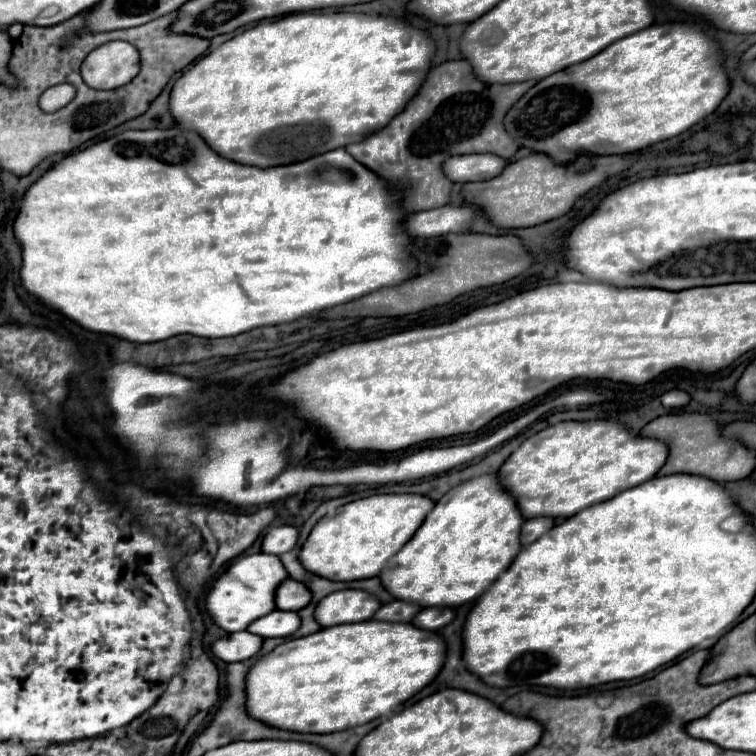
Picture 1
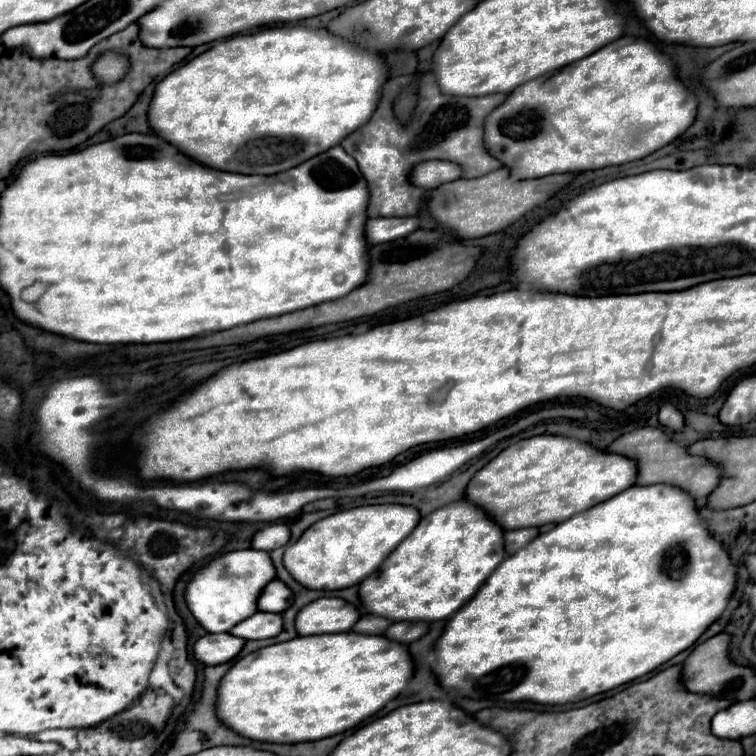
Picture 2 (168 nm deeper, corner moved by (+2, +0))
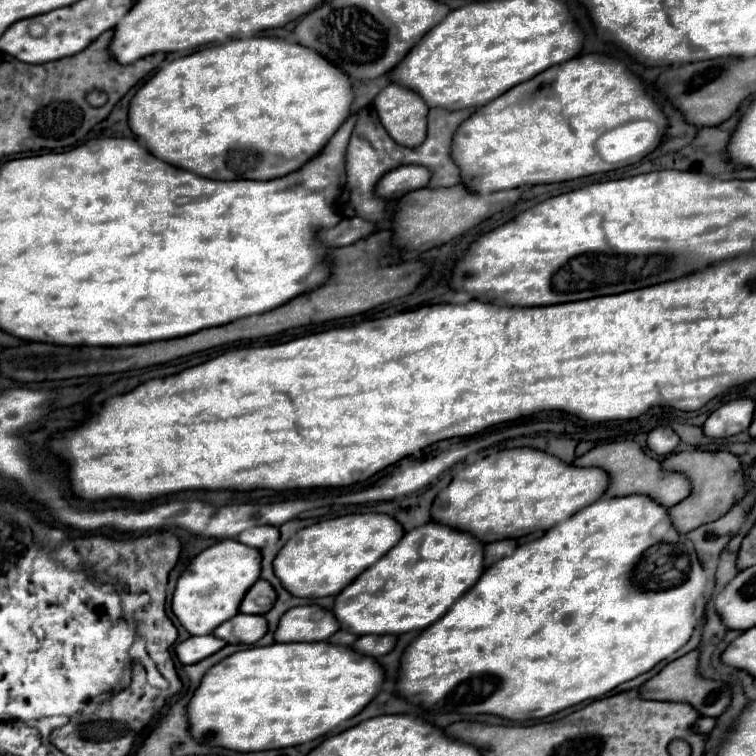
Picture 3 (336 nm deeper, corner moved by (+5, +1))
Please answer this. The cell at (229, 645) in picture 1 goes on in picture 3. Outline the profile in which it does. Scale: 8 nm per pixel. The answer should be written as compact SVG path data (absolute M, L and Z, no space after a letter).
M207 634L207 636L191 636L187 638L185 642L181 642L175 652L177 652L177 658L181 660L181 664L197 664L209 656L213 656L215 652L219 652L227 642L213 636L213 634Z

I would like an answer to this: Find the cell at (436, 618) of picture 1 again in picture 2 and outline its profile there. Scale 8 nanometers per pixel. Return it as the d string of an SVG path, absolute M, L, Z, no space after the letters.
M392 623L382 635L396 643L412 643L428 631L428 623Z

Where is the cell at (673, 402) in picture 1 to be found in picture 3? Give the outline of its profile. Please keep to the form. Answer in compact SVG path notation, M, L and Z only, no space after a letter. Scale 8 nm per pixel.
M657 426L657 428L653 428L653 430L649 432L647 444L649 444L649 448L651 448L655 454L663 456L663 454L673 452L673 448L679 444L679 436L677 436L677 432L675 432L673 428L669 428L669 426Z

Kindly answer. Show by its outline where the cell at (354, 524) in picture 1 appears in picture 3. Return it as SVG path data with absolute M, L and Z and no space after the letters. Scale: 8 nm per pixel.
M345 514L315 522L299 530L277 554L273 568L281 584L299 598L323 598L339 594L353 578L387 554L405 534L403 526L389 514Z

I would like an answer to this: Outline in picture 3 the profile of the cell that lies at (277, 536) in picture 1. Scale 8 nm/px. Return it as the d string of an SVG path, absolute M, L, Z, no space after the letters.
M255 526L255 528L249 528L245 532L241 532L237 536L239 542L243 542L245 546L251 546L251 548L263 548L267 544L275 544L279 540L279 528L275 526Z

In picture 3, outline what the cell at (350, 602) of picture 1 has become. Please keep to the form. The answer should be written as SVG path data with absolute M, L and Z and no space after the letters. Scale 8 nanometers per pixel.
M317 604L287 610L275 632L275 642L315 642L327 640L339 630L335 614Z

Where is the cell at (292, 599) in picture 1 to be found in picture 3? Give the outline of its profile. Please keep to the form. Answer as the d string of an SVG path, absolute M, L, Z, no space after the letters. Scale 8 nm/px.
M257 580L241 602L241 612L245 614L267 614L277 600L273 586L265 580Z

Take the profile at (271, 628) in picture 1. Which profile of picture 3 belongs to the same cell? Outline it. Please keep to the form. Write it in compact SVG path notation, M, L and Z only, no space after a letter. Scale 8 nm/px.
M237 614L233 616L229 622L223 622L213 634L221 640L225 640L227 644L255 644L257 640L261 640L267 632L267 620L265 616L259 614Z

